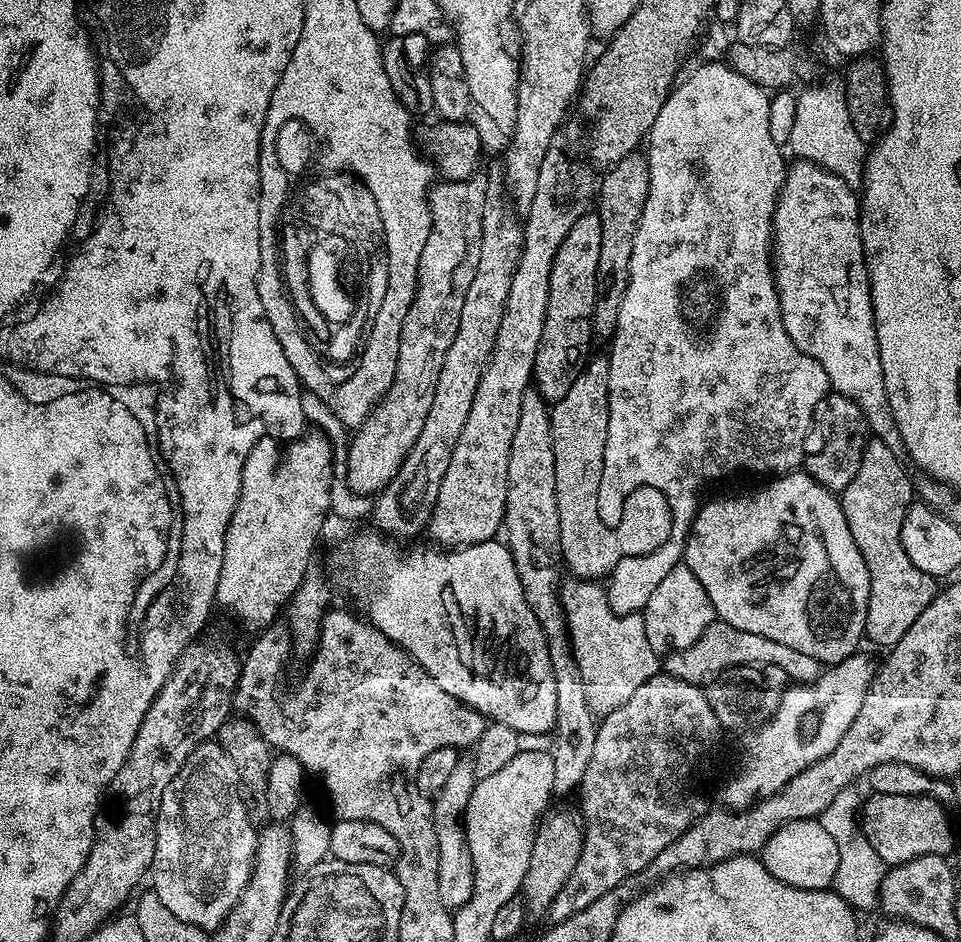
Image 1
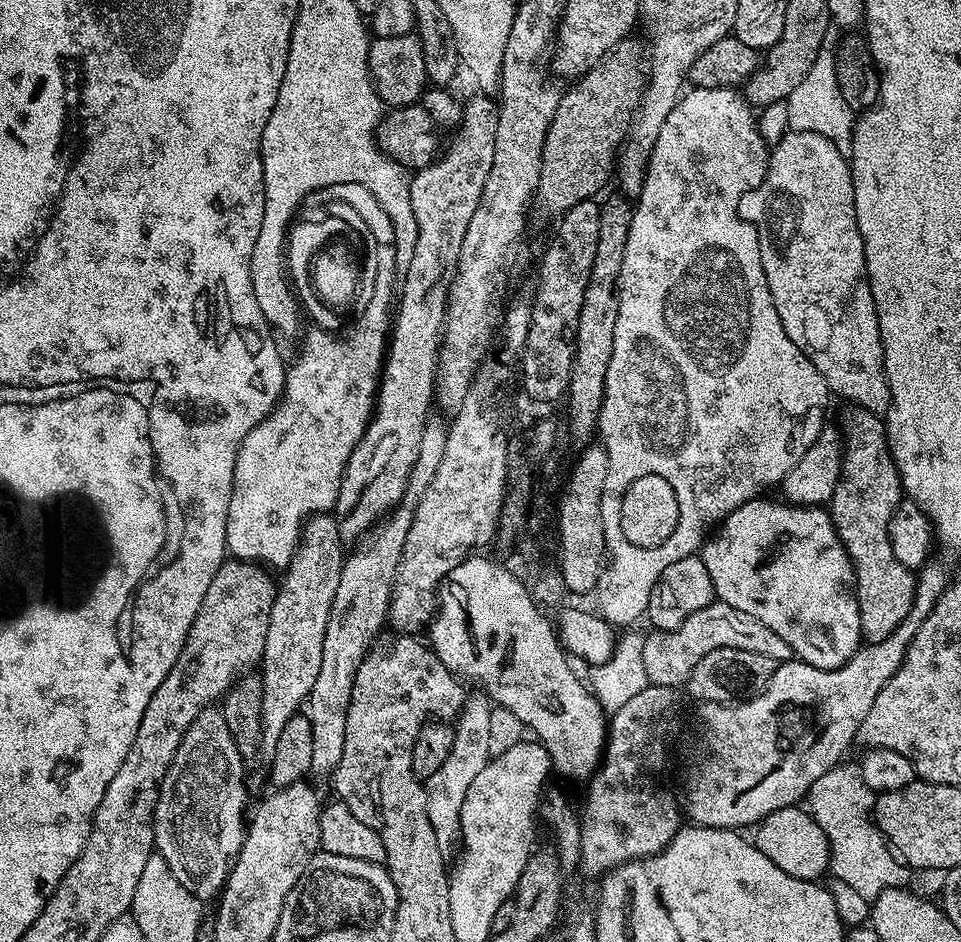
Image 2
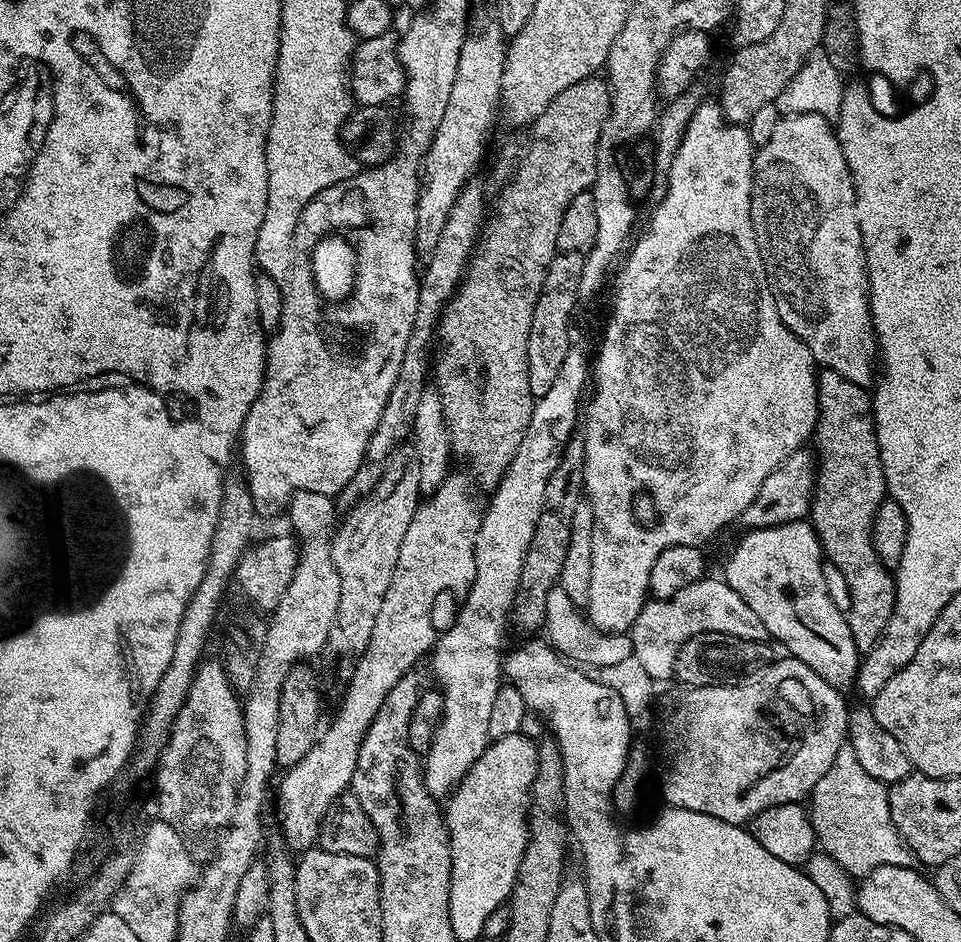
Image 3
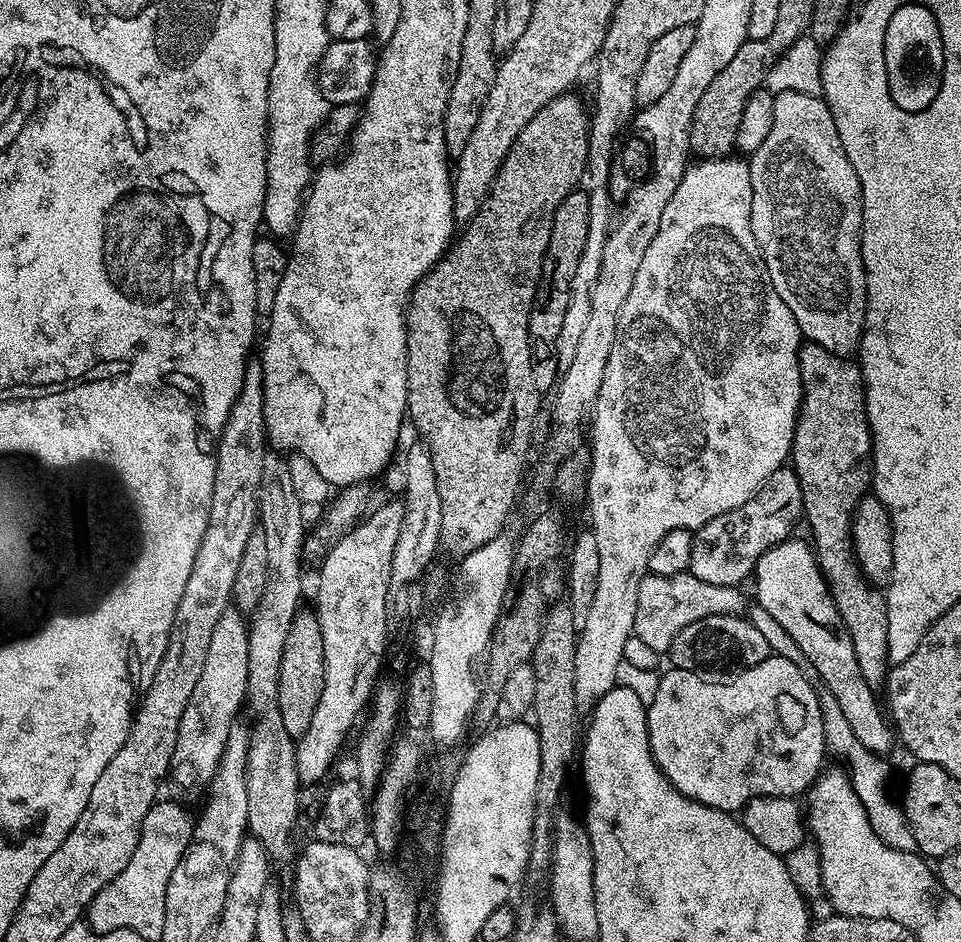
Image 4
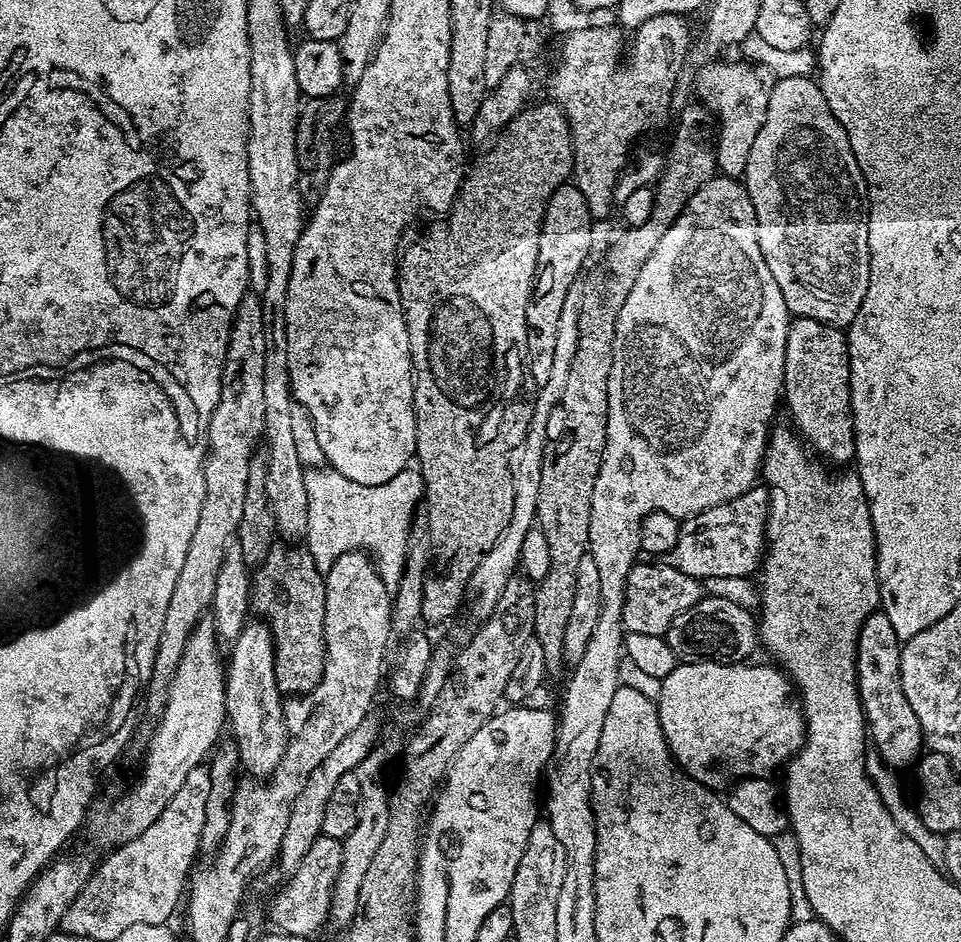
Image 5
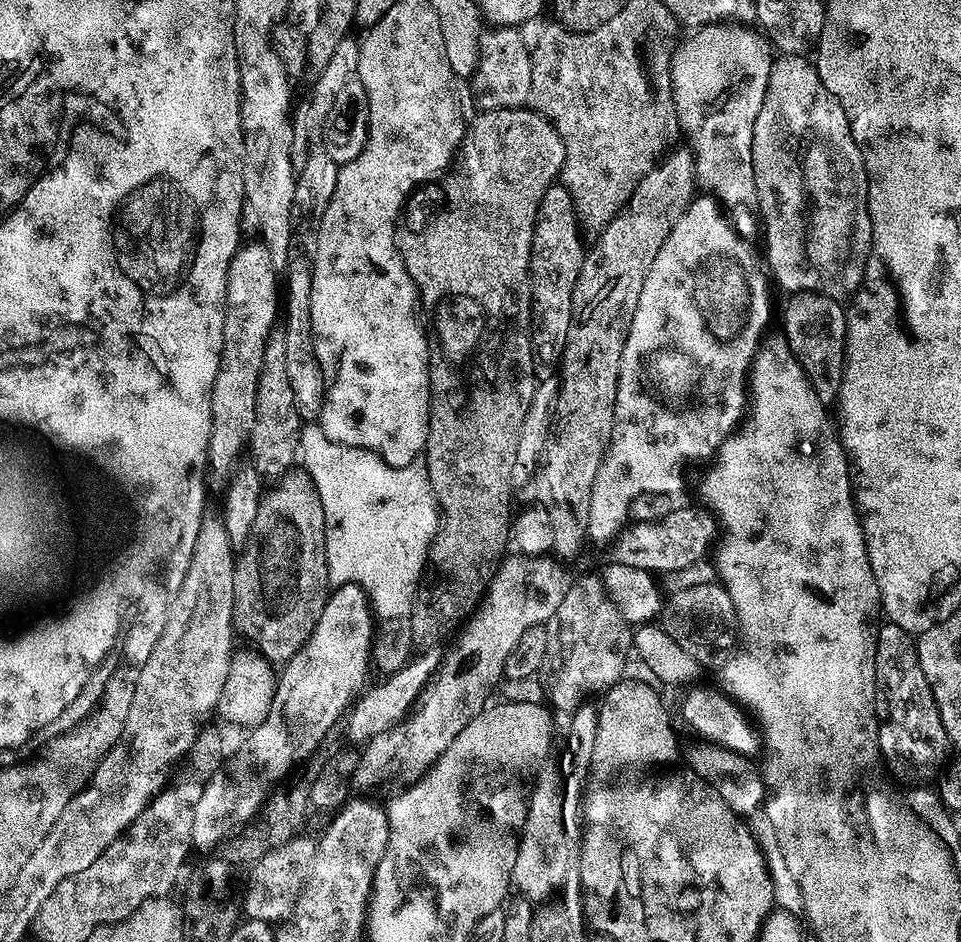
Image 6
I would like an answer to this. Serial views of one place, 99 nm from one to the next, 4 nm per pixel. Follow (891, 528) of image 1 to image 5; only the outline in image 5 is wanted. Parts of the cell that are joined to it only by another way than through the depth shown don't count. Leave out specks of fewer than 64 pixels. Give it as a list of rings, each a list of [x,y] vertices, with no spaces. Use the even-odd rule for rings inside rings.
[[[802,316],[795,317],[789,323],[782,400],[786,408],[788,404],[788,412],[793,420],[791,423],[801,441],[821,461],[829,465],[844,464],[840,466],[848,466],[855,461],[854,414],[850,402],[850,354],[847,335],[839,327]],[[874,611],[870,618],[866,618],[866,622],[862,622],[862,630],[856,643],[856,685],[864,711],[863,723],[866,725],[871,747],[872,744],[876,747],[875,755],[893,770],[901,770],[907,764],[915,765],[924,744],[918,714],[914,714],[902,690],[901,647],[902,642],[898,634],[894,634],[894,626],[890,618],[886,618],[884,611]]]

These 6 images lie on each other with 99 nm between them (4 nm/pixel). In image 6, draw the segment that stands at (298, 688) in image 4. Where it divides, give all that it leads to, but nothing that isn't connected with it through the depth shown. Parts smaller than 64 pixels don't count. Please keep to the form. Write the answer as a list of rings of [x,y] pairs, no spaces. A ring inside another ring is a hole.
[[[303,470],[286,471],[279,484],[280,520],[261,519],[258,524],[260,544],[245,543],[239,549],[240,556],[238,552],[238,559],[234,564],[232,626],[237,637],[245,636],[252,643],[249,645],[259,649],[275,665],[283,666],[302,650],[314,626],[318,626],[318,618],[330,595],[330,585],[326,562],[324,511],[320,506],[320,496],[316,492],[316,487],[312,484],[308,473]]]

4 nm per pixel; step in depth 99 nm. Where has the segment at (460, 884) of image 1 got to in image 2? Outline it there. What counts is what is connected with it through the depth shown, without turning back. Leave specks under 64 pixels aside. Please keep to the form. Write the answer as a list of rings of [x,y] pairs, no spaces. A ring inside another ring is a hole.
[[[469,695],[465,699],[464,710],[454,721],[452,730],[454,746],[450,746],[450,758],[446,758],[446,762],[442,762],[442,766],[435,774],[423,781],[424,793],[426,793],[426,814],[430,818],[430,826],[434,826],[434,838],[438,838],[438,850],[442,850],[445,858],[455,857],[461,847],[460,823],[462,822],[462,802],[466,802],[466,790],[470,790],[470,782],[478,778],[482,766],[486,766],[492,759],[490,714],[494,705],[487,696],[476,695]]]

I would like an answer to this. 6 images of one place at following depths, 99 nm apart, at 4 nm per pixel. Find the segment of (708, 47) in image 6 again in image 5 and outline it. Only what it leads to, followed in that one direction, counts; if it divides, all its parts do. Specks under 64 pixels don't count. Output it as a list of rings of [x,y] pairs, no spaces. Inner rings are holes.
[[[751,62],[740,64],[708,64],[695,77],[694,92],[699,103],[720,123],[720,144],[715,145],[716,167],[725,176],[743,177],[746,158],[750,158],[750,146],[758,138],[758,130],[766,122],[766,106],[770,102],[770,90],[777,79],[766,66]]]

